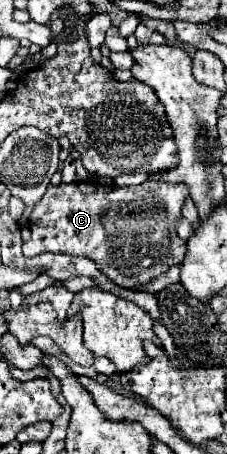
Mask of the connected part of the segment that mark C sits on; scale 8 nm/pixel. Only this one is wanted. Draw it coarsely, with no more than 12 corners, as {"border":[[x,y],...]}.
{"border":[[60,183],[25,256],[87,256],[117,286],[185,258],[189,190]]}

